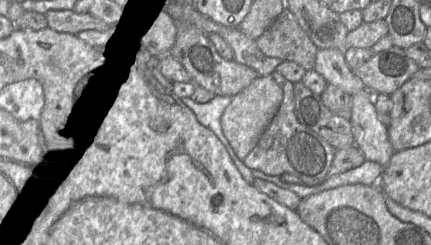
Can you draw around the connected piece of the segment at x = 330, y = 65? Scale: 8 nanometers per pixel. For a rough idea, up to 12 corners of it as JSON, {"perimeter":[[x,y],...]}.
{"perimeter":[[318,49],[314,70],[351,96],[365,89],[344,50]]}

